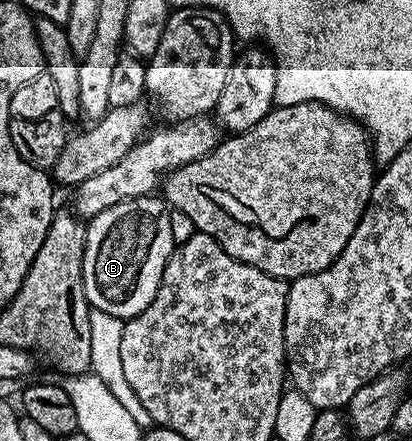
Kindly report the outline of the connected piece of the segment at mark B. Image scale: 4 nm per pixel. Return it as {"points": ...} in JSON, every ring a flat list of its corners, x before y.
{"points":[[147,196,112,204,112,208,89,219,86,228,82,273,86,301,93,309,117,318,135,318,152,304,175,245,170,210,161,197]]}

